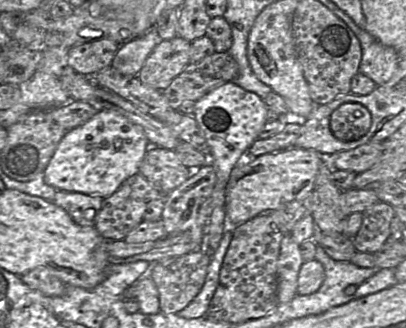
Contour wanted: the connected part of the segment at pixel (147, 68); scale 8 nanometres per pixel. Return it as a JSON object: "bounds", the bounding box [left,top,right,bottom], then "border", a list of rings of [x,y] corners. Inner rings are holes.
{"bounds":[138,35,191,90],"border":[[[178,35],[170,40],[160,40],[144,62],[138,78],[154,89],[165,90],[190,63],[190,47],[191,42]]]}

